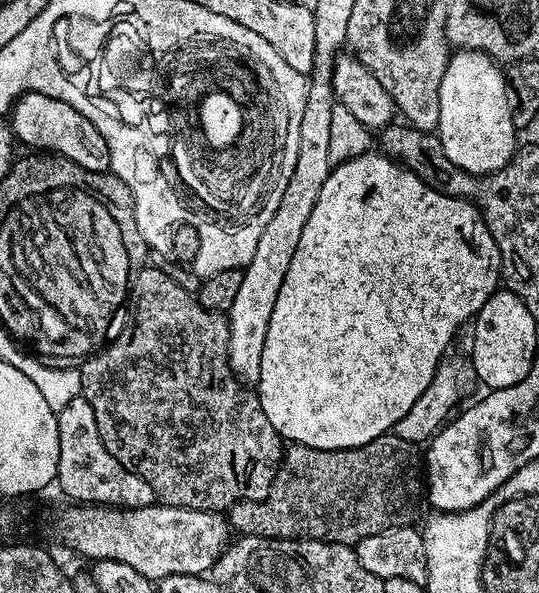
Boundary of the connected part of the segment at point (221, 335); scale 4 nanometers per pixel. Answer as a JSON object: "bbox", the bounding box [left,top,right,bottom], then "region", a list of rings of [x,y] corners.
{"bbox":[80,266,284,511],"region":[[[146,266],[135,273],[128,295],[128,311],[130,319],[122,331],[113,335],[112,341],[105,348],[90,356],[86,363],[80,366],[82,372],[81,397],[92,404],[92,413],[96,415],[96,428],[100,428],[100,440],[104,440],[104,448],[128,468],[140,480],[144,480],[152,487],[155,499],[164,506],[179,506],[193,510],[225,511],[236,502],[263,502],[270,495],[274,477],[278,466],[282,462],[284,453],[284,439],[272,428],[272,420],[264,416],[264,408],[260,404],[257,393],[239,382],[238,377],[230,367],[228,344],[230,343],[230,323],[225,313],[204,308],[193,293],[190,294],[178,282],[173,282],[162,270],[154,266]]]}

